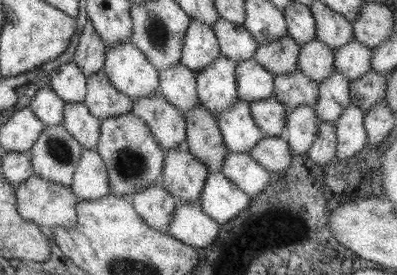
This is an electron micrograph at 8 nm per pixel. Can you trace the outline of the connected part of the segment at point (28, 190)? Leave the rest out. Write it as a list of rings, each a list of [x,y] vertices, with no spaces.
[[[32,175],[16,189],[17,210],[26,221],[35,223],[40,227],[73,228],[78,224],[77,209],[79,199],[71,186],[62,186],[51,183],[48,179],[41,179]]]

